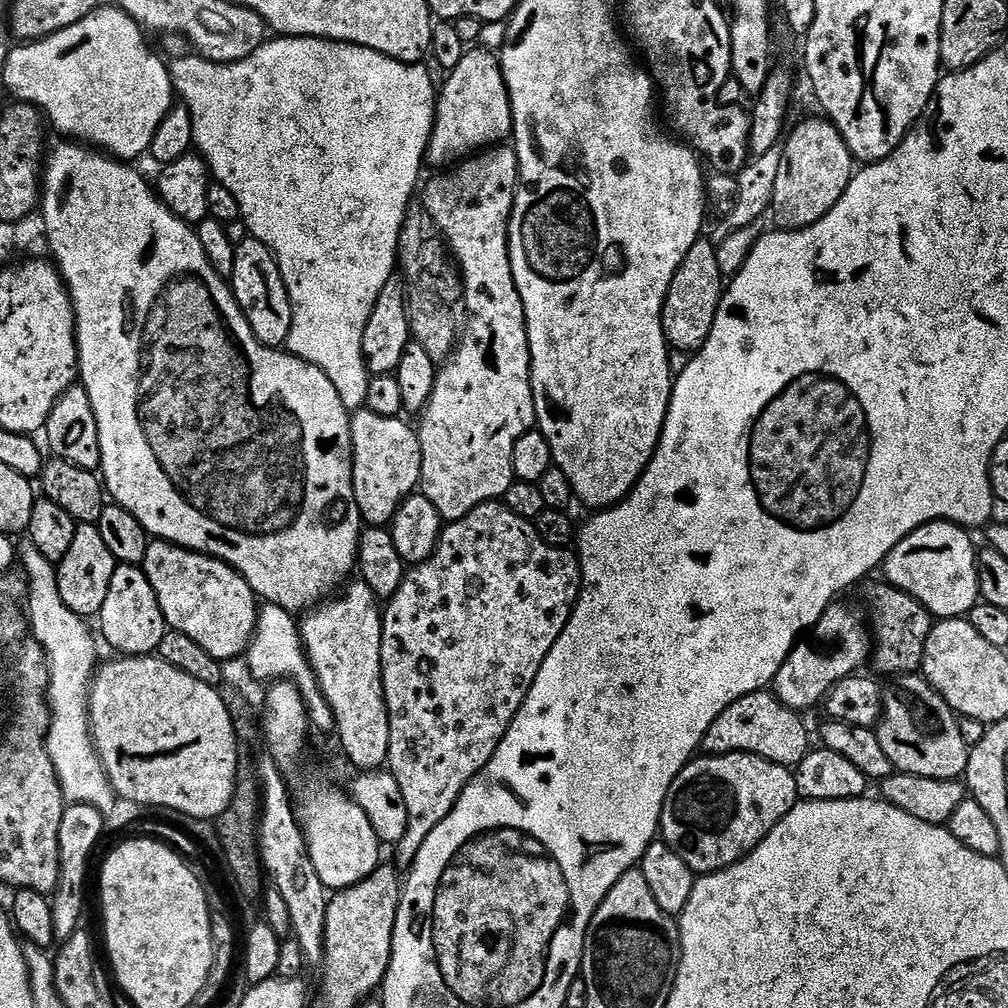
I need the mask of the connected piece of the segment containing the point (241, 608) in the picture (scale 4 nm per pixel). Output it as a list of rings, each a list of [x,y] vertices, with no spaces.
[[[158,539],[149,543],[142,567],[150,586],[154,586],[164,623],[171,631],[186,634],[186,638],[194,638],[194,642],[198,642],[206,654],[221,662],[229,662],[235,656],[240,658],[245,655],[252,635],[255,634],[258,597],[239,572],[215,556],[206,556],[203,552],[193,552],[181,548],[179,544],[169,544],[167,540]]]

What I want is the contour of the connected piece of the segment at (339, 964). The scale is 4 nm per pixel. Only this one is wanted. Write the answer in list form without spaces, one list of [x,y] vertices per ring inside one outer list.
[[[381,866],[362,882],[339,889],[329,899],[324,958],[319,969],[320,992],[326,999],[360,1002],[383,985],[384,975],[392,961],[392,939],[401,891],[401,873],[395,867]]]

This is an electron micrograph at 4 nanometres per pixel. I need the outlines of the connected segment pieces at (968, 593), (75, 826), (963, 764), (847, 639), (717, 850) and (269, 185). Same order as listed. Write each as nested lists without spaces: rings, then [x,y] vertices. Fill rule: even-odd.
[[[932,520],[914,529],[890,554],[882,565],[883,579],[892,587],[910,594],[934,618],[955,620],[967,617],[981,599],[978,548],[972,545],[967,531],[947,520]]]
[[[68,804],[62,814],[62,826],[58,830],[58,854],[60,855],[60,873],[58,874],[58,886],[55,892],[51,893],[50,899],[54,910],[54,934],[57,941],[69,940],[81,927],[80,919],[84,916],[84,887],[88,884],[88,863],[92,860],[92,851],[104,832],[106,817],[94,806],[85,804]]]
[[[920,674],[897,676],[891,681],[889,688],[883,689],[884,712],[880,715],[880,723],[874,731],[882,750],[886,750],[886,758],[890,758],[893,769],[905,776],[921,776],[935,780],[960,780],[968,770],[968,754],[970,745],[962,738],[960,720],[951,706],[938,695],[932,685]]]
[[[834,602],[820,616],[818,622],[809,631],[806,637],[797,641],[792,652],[787,656],[785,662],[778,670],[774,681],[774,695],[784,703],[787,708],[793,708],[795,712],[807,713],[807,708],[812,708],[821,703],[828,691],[840,680],[847,676],[857,675],[871,659],[872,636],[869,627],[860,620],[859,616],[846,606],[840,605],[840,602]]]
[[[728,752],[724,756],[704,754],[689,760],[678,778],[674,778],[662,806],[659,835],[662,843],[674,850],[674,854],[678,854],[678,858],[682,858],[692,872],[721,872],[749,856],[771,834],[774,826],[778,826],[778,822],[790,814],[797,802],[796,774],[793,769],[745,752]]]
[[[280,36],[265,39],[264,45],[254,50],[250,58],[242,58],[233,64],[215,64],[199,54],[189,54],[173,59],[170,71],[172,87],[178,93],[179,99],[180,96],[184,99],[183,107],[192,119],[192,143],[195,151],[204,157],[215,183],[226,186],[226,190],[234,194],[249,237],[262,242],[276,255],[292,303],[292,325],[286,345],[287,351],[318,366],[318,370],[322,370],[322,374],[326,374],[326,378],[334,382],[338,398],[342,398],[348,409],[363,409],[370,379],[368,363],[364,361],[362,350],[366,322],[370,322],[370,314],[374,314],[378,294],[382,294],[386,282],[393,279],[397,271],[399,234],[412,208],[412,195],[415,192],[417,195],[418,185],[421,183],[420,167],[425,167],[432,127],[436,124],[438,92],[430,82],[425,65],[403,64],[381,52],[361,48],[359,44],[343,44],[340,40],[319,40],[317,36]]]

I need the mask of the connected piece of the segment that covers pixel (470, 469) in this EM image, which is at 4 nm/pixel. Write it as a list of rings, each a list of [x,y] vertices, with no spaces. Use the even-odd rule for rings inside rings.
[[[493,146],[467,157],[451,170],[441,171],[422,188],[423,211],[432,224],[436,223],[441,233],[436,232],[442,237],[451,259],[458,265],[462,305],[468,311],[468,321],[465,324],[463,321],[455,351],[437,371],[428,405],[418,416],[418,435],[422,446],[419,491],[434,504],[444,522],[466,518],[470,510],[504,497],[516,480],[512,465],[514,442],[537,427],[526,318],[508,257],[508,223],[519,182],[520,163],[515,147]]]

